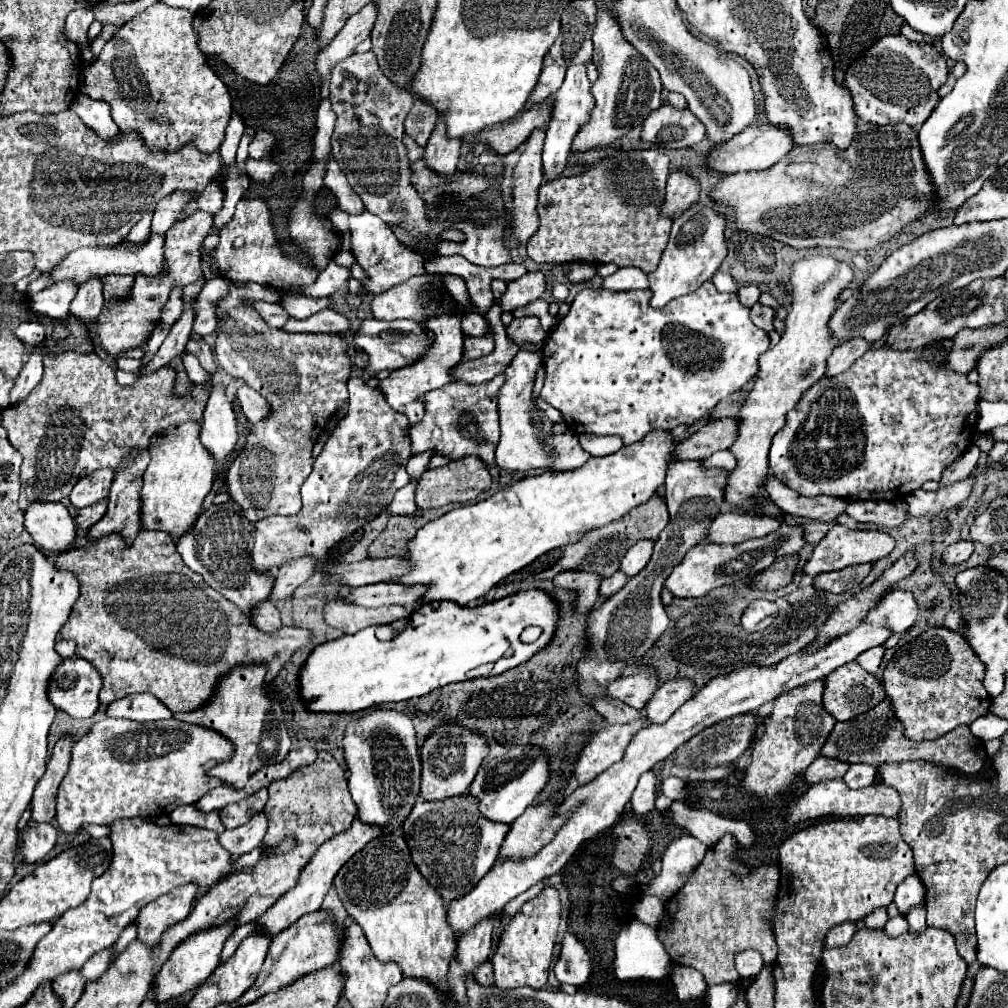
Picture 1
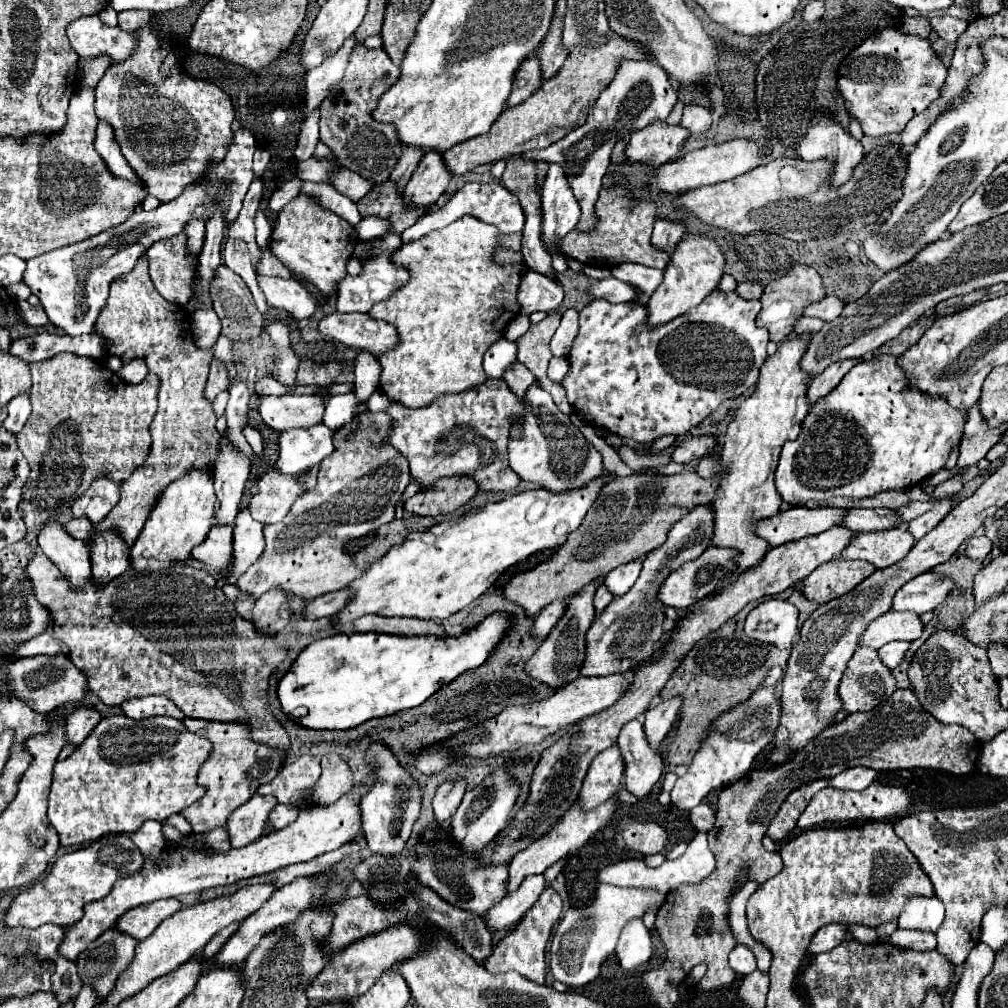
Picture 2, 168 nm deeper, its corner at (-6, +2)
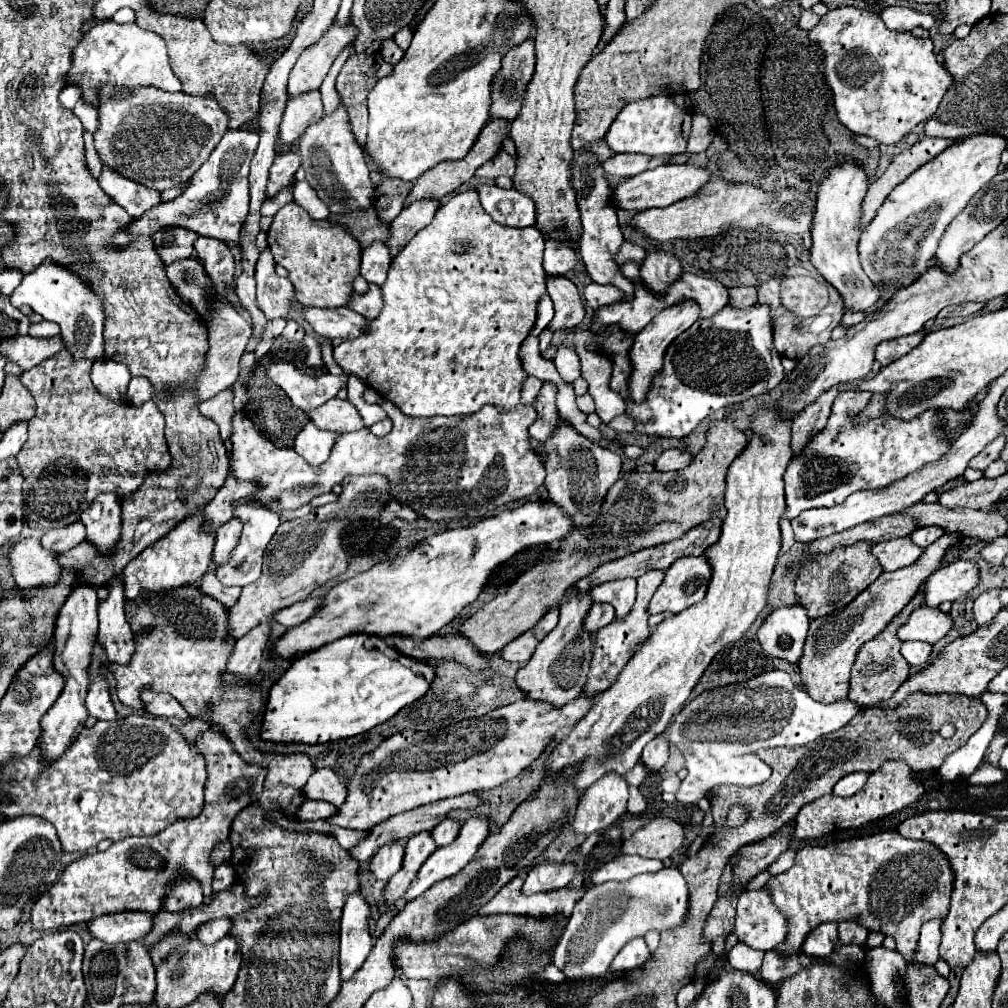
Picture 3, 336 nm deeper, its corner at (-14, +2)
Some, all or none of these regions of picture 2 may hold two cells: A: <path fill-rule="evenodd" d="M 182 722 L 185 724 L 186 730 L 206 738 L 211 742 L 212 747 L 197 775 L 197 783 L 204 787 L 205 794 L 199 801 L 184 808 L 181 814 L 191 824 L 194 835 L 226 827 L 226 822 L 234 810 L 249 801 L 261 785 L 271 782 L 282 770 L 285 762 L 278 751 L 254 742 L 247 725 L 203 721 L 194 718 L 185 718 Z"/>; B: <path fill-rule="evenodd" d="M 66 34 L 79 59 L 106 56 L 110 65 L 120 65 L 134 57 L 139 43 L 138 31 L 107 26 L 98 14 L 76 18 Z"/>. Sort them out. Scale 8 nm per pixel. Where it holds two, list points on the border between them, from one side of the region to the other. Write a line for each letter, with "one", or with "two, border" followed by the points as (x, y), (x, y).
A: one
B: one

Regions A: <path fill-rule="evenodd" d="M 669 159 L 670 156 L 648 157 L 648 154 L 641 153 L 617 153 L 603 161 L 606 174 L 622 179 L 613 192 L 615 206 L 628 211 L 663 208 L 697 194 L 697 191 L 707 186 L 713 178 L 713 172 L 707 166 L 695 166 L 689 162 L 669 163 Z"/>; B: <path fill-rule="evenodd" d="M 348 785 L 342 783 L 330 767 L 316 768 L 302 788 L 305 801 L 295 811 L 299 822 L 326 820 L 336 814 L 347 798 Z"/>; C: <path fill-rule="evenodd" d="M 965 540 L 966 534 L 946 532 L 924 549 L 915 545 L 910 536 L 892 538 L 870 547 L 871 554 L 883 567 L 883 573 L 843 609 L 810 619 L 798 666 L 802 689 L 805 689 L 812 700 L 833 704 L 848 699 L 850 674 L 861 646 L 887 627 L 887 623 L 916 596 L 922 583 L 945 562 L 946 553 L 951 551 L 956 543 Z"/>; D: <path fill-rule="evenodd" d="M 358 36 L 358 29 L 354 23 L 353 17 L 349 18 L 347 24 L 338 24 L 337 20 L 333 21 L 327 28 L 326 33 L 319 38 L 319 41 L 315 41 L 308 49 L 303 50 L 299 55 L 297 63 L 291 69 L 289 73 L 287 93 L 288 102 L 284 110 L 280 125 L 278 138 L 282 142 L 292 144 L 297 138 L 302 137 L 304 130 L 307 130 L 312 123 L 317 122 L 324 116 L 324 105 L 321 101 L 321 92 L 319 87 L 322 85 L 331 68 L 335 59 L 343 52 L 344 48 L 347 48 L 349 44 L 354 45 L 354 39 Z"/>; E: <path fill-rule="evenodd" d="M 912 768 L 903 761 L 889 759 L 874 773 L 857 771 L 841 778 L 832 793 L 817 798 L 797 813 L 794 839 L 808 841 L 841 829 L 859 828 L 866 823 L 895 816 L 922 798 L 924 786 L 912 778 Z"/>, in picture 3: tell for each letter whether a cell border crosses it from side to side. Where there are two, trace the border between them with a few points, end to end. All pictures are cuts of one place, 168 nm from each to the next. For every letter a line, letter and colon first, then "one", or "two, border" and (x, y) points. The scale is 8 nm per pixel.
A: two, border (668, 163), (645, 170), (622, 179)
B: two, border (305, 800), (322, 799), (330, 802), (336, 808)
C: two, border (923, 549), (912, 564), (890, 572), (883, 571)
D: two, border (318, 89), (308, 89), (296, 96), (288, 97)
E: two, border (870, 773), (866, 782), (852, 795), (843, 797), (831, 793)

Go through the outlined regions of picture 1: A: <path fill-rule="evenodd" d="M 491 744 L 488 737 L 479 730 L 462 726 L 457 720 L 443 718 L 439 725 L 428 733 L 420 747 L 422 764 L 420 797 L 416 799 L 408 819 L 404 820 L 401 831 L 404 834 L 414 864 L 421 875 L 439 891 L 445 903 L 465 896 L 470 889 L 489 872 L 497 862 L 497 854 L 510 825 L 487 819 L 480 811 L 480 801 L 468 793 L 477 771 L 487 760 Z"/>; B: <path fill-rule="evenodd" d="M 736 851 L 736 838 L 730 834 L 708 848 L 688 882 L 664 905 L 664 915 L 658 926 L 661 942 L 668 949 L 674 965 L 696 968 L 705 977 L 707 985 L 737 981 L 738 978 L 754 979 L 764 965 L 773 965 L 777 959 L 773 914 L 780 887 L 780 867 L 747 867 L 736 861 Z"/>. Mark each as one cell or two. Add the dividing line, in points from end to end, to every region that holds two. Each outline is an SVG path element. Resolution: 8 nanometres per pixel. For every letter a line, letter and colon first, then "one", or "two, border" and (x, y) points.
A: two, border (467, 793), (455, 794), (442, 799), (426, 800), (419, 798)
B: two, border (764, 964), (762, 957), (755, 949), (740, 951), (734, 959), (735, 969), (739, 977)

